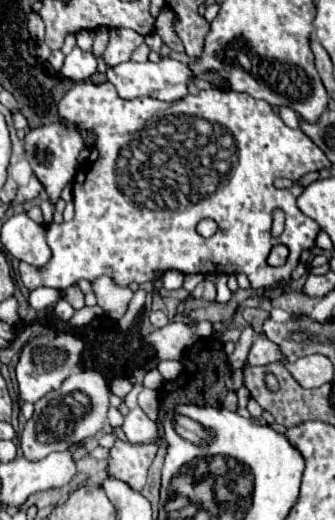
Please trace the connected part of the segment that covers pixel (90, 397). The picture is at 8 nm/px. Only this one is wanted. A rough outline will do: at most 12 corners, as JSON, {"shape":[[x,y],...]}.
{"shape":[[99,371],[63,381],[35,403],[21,451],[39,461],[107,423]]}

